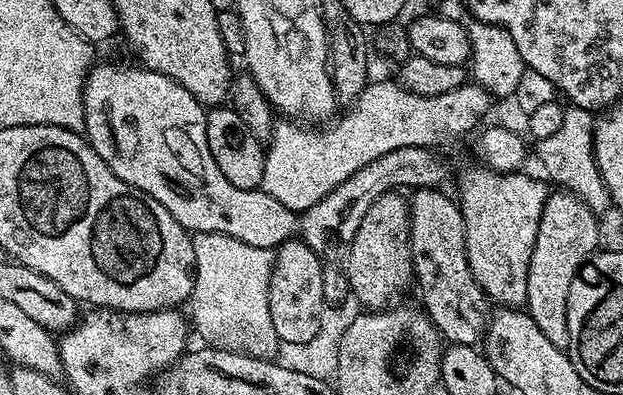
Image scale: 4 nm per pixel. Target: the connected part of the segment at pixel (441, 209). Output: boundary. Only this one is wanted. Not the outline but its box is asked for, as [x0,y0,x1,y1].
[409,189,488,346]

